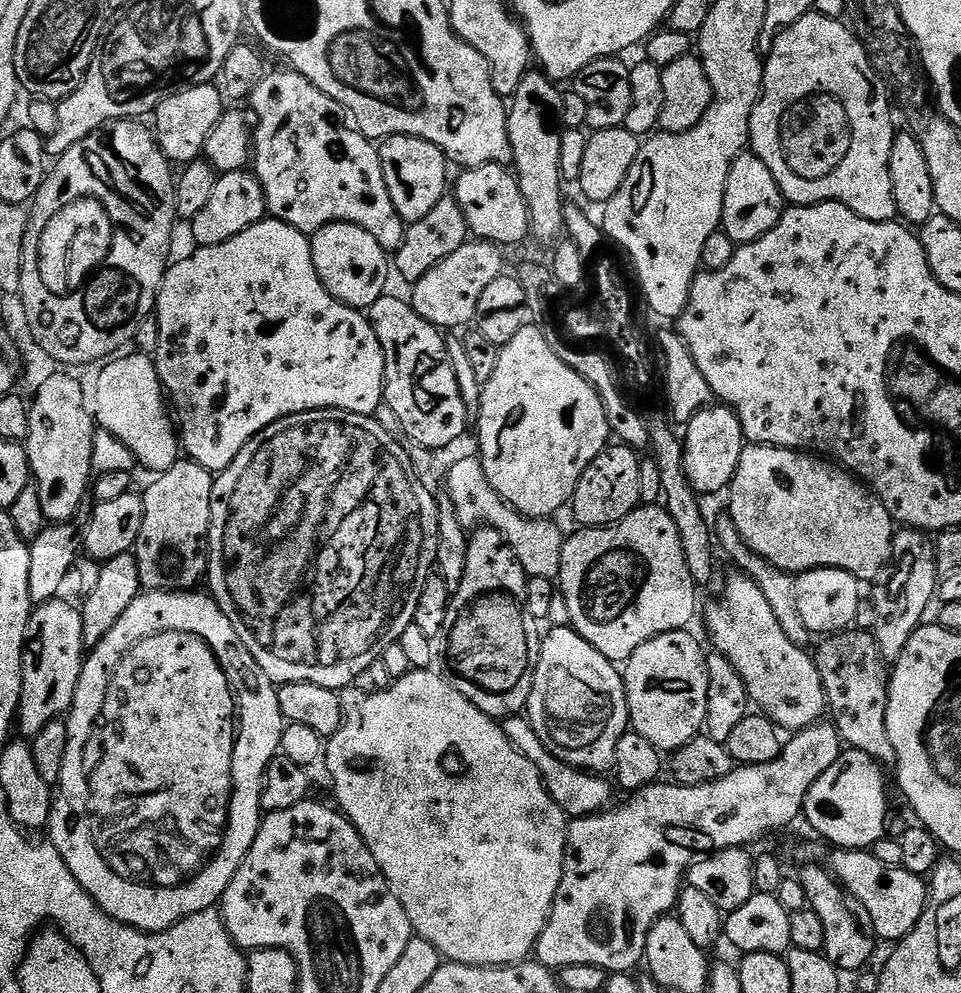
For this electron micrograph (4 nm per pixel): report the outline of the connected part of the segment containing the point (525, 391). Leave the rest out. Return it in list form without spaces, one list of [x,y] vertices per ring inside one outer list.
[[[533,326],[518,330],[518,334],[514,334],[514,338],[510,338],[510,342],[506,342],[500,348],[498,366],[494,366],[494,374],[490,374],[490,382],[486,382],[482,389],[478,419],[478,426],[480,426],[478,458],[486,470],[486,478],[490,482],[490,486],[494,486],[496,493],[516,512],[533,518],[552,518],[560,506],[571,501],[573,494],[576,493],[578,482],[582,478],[582,474],[586,474],[590,462],[594,462],[594,458],[598,458],[598,454],[609,447],[612,427],[608,424],[606,410],[602,406],[602,398],[596,393],[594,386],[590,382],[586,382],[586,378],[582,378],[582,374],[570,370],[570,366],[566,366],[566,362],[562,362],[562,358],[558,358],[558,354],[554,354],[554,350],[544,339],[542,330]]]

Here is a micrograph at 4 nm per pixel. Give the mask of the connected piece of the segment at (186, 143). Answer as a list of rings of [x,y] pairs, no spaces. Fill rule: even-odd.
[[[215,83],[199,84],[163,100],[154,113],[154,132],[164,157],[176,166],[201,159],[206,138],[210,138],[210,130],[218,126],[218,118],[224,113],[225,107],[226,101]]]

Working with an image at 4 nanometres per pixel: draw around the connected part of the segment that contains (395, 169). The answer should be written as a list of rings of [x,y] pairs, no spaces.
[[[390,136],[379,145],[378,151],[382,162],[382,174],[386,178],[386,190],[390,190],[390,202],[394,202],[394,210],[398,210],[398,214],[408,224],[418,222],[418,218],[426,218],[426,214],[430,214],[430,210],[434,210],[434,206],[438,206],[440,199],[446,195],[447,188],[444,187],[447,184],[449,187],[450,161],[448,157],[442,150],[438,150],[438,146],[417,136]]]

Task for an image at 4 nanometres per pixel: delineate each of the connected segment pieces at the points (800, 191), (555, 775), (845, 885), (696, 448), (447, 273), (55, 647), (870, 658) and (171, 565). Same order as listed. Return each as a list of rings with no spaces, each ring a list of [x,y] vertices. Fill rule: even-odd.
[[[813,10],[807,12],[802,18],[798,18],[798,22],[794,22],[794,26],[790,26],[776,35],[771,50],[766,53],[764,87],[760,89],[760,100],[756,103],[756,109],[752,112],[750,148],[758,158],[762,158],[762,162],[766,162],[770,174],[774,174],[774,182],[778,182],[780,193],[783,194],[789,205],[821,204],[833,200],[850,210],[854,210],[854,214],[858,214],[862,218],[873,220],[879,224],[887,224],[895,221],[898,216],[896,203],[894,202],[894,190],[890,182],[890,150],[894,146],[894,138],[898,128],[897,125],[892,125],[892,108],[888,105],[889,89],[882,83],[881,77],[874,67],[874,60],[872,64],[867,50],[864,49],[863,42],[846,25],[847,23],[844,20],[826,18]]]
[[[527,715],[509,716],[502,724],[506,738],[519,750],[530,762],[534,762],[534,770],[542,778],[544,788],[558,802],[558,806],[564,811],[564,815],[569,818],[579,818],[581,816],[592,816],[596,812],[602,812],[613,803],[612,788],[614,784],[611,779],[595,772],[588,772],[585,768],[575,768],[550,754],[546,746],[542,746],[542,738],[534,734],[534,726],[530,726]]]
[[[836,850],[833,853],[830,863],[832,875],[839,880],[845,893],[857,905],[860,903],[864,907],[863,915],[866,920],[868,915],[867,923],[870,928],[872,923],[871,931],[881,941],[899,942],[910,934],[910,930],[914,930],[914,926],[918,926],[918,918],[922,918],[928,901],[925,877],[910,874],[903,866],[886,866],[886,862],[878,862],[878,858],[874,858],[868,850]]]
[[[709,406],[703,408],[687,424],[682,432],[684,450],[684,472],[690,487],[697,494],[703,492],[720,492],[731,485],[738,470],[746,441],[742,422],[727,406]]]
[[[469,242],[463,244],[450,258],[442,258],[430,274],[426,274],[421,280],[411,285],[412,296],[410,303],[412,309],[426,322],[430,322],[435,328],[441,330],[458,330],[463,324],[471,325],[476,319],[478,310],[478,298],[482,298],[486,286],[494,282],[505,271],[504,256],[499,247],[487,242]]]
[[[64,598],[47,600],[45,604],[35,605],[32,617],[26,626],[24,639],[24,661],[22,662],[22,694],[18,713],[18,732],[24,738],[39,734],[42,726],[61,719],[71,709],[72,699],[78,686],[80,672],[84,669],[86,649],[82,638],[82,618],[77,605],[67,604]]]
[[[845,630],[825,635],[821,639],[824,641],[815,645],[814,659],[822,678],[826,704],[830,716],[832,712],[831,719],[841,741],[848,748],[857,748],[862,750],[862,754],[870,754],[882,766],[892,766],[896,763],[896,755],[886,730],[890,672],[880,656],[880,647],[871,631],[856,631]]]
[[[181,458],[170,470],[159,473],[148,489],[143,489],[144,517],[134,549],[141,589],[149,592],[186,592],[195,589],[199,585],[196,583],[205,579],[208,570],[208,527],[213,479],[213,473],[207,472],[200,464]]]

